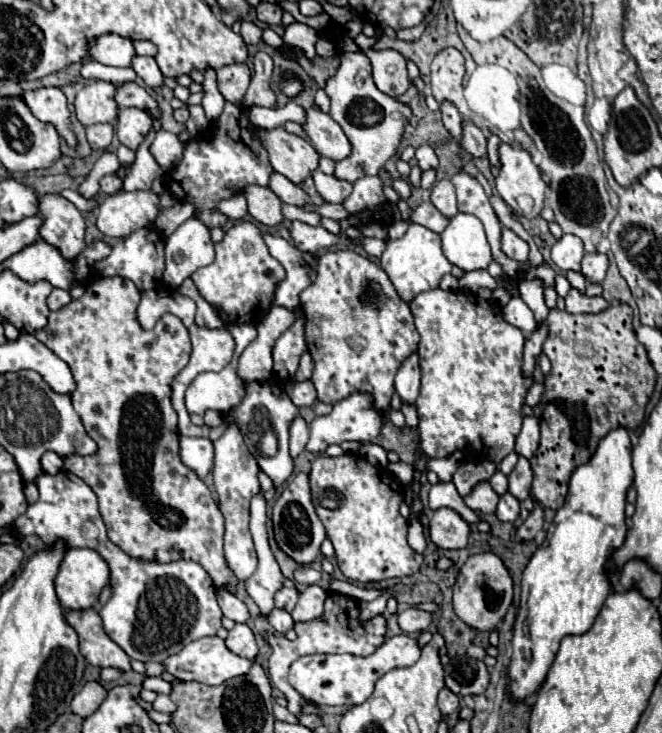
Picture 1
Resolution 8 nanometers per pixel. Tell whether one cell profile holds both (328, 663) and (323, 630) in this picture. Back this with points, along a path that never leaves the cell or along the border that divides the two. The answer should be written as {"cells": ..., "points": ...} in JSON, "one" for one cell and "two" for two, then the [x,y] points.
{"cells":"two","points":[[291,686],[288,681],[290,667],[298,659],[306,655],[349,653],[355,656],[367,657],[374,654],[377,648],[380,648],[386,641]]}

